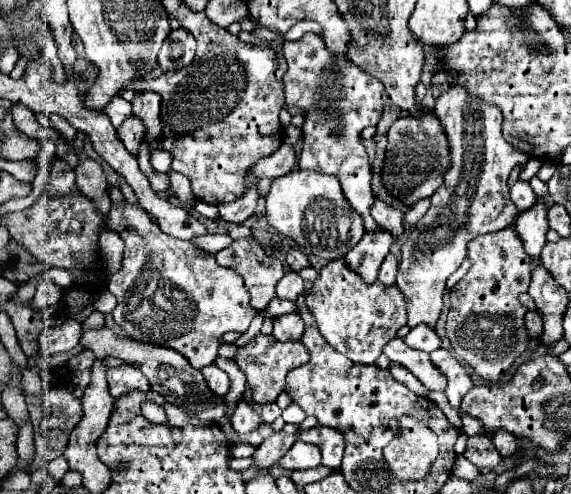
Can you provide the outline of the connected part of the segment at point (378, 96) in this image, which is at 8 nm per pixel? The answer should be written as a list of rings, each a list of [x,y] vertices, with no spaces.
[[[313,32],[305,34],[297,42],[285,42],[283,52],[289,64],[283,76],[285,104],[293,102],[305,114],[299,168],[337,176],[349,204],[363,216],[365,232],[377,232],[379,226],[371,216],[371,204],[375,202],[371,194],[371,166],[361,142],[361,130],[375,126],[383,114],[389,98],[383,82],[363,72],[351,60],[331,56],[323,38]]]

